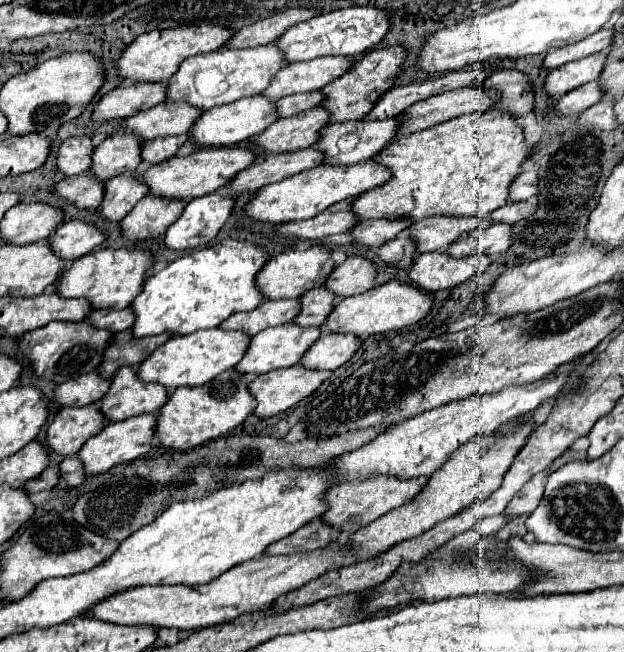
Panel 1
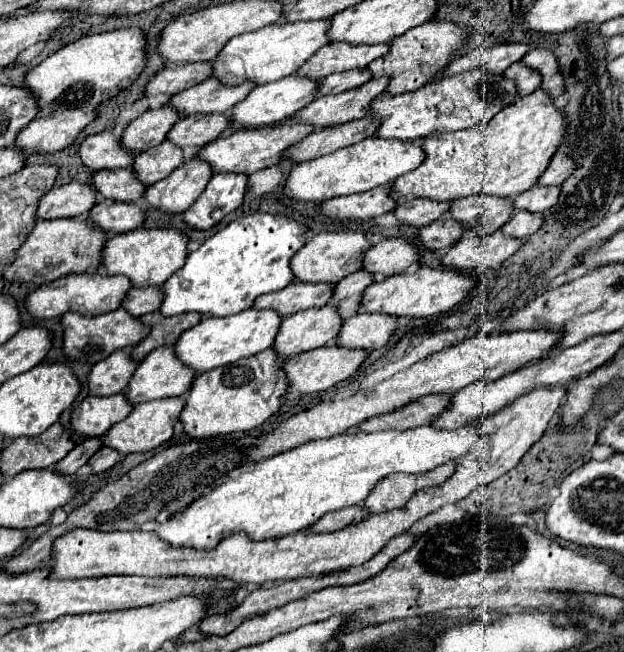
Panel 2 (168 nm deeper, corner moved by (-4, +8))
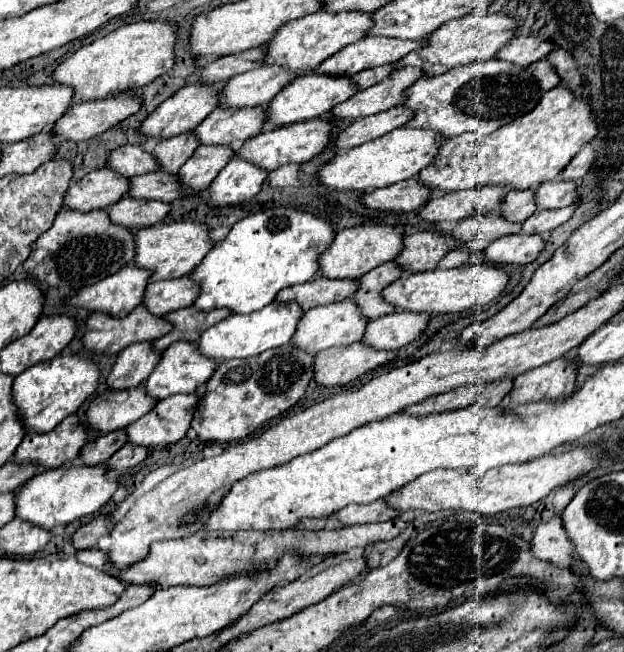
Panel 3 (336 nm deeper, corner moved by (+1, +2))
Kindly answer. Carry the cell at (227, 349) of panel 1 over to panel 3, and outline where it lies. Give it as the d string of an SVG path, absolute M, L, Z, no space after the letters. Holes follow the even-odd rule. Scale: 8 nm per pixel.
M272 302L270 306L262 308L260 312L252 312L248 316L234 314L218 322L216 326L202 332L198 340L198 348L202 354L216 362L232 360L232 358L250 358L258 356L260 352L268 348L278 348L282 344L288 344L296 332L296 326L302 318L304 310L296 302Z

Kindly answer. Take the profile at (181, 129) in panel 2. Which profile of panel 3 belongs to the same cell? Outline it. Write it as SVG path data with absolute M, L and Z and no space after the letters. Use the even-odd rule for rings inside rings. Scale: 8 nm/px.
M266 106L216 108L194 132L202 144L244 142L264 130L266 116Z

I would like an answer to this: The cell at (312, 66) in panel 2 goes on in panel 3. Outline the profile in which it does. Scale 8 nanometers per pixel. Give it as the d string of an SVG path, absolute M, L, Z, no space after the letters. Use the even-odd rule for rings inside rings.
M366 36L356 44L350 44L336 52L332 58L324 60L316 72L330 74L330 76L352 76L362 72L358 64L370 64L368 68L394 64L404 58L408 52L424 48L426 40L400 40L400 38L386 38L386 36Z

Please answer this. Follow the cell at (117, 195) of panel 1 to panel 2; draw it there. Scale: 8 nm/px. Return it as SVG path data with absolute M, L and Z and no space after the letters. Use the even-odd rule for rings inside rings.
M161 142L159 146L137 154L131 164L131 170L135 172L135 178L143 186L151 186L169 176L181 164L183 164L181 148L173 146L171 142Z

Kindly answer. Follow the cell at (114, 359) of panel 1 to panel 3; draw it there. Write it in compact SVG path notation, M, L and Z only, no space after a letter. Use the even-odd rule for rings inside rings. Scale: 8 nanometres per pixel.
M194 306L170 312L166 316L166 320L174 324L174 330L170 334L158 338L154 342L154 348L158 352L164 352L172 342L178 342L178 340L192 340L192 342L196 342L204 330L208 330L210 326L218 324L220 320L224 320L228 314L232 314L230 308L216 308L216 310L204 312L204 310L198 310Z

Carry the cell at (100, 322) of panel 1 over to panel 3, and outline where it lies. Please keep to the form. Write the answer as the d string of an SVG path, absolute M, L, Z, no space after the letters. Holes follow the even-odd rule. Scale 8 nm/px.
M188 276L150 282L148 292L144 296L144 306L156 316L166 316L178 308L192 306L198 294L200 294L200 286Z

